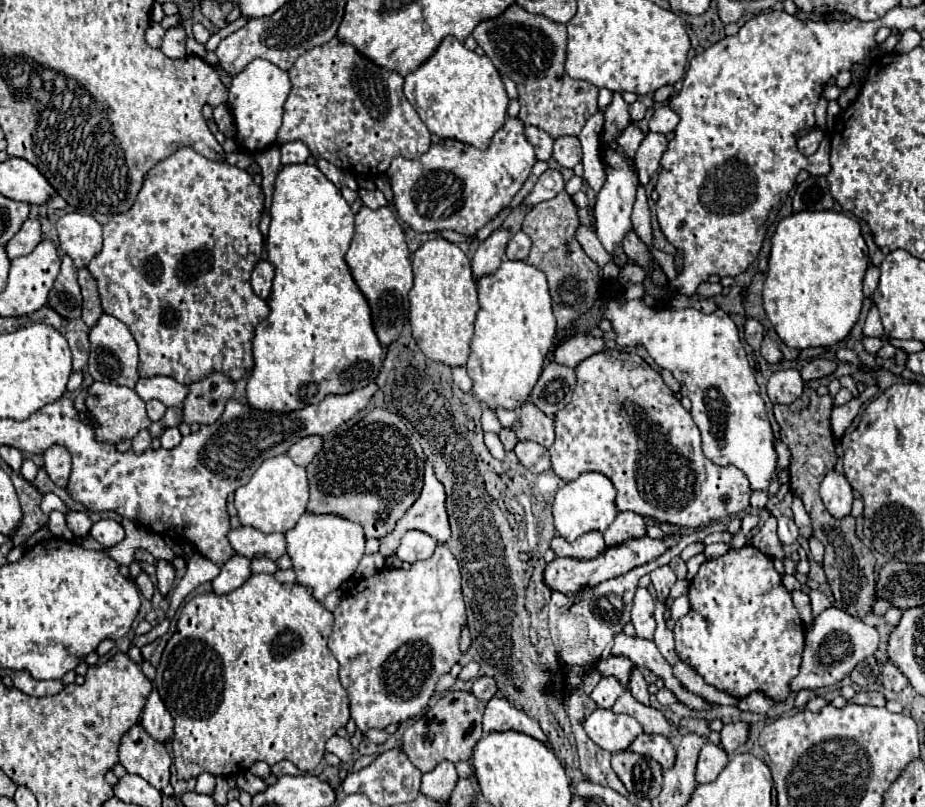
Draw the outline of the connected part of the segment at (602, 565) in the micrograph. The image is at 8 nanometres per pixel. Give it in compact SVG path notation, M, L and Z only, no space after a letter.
M645 535L645 537L639 537L639 539L627 539L627 541L623 541L621 545L615 545L615 547L607 547L607 551L599 553L593 559L571 559L571 557L555 559L555 561L547 563L545 583L555 591L571 595L571 593L581 591L583 587L595 587L595 585L599 585L607 579L619 577L619 575L623 575L623 573L627 573L627 571L631 571L639 565L655 561L669 547L677 545L677 541L679 541L679 535L669 535L669 537L663 537L663 539L651 539L651 537Z

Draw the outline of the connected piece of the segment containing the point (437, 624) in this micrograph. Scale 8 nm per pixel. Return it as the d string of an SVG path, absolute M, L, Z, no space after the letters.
M437 545L435 553L425 559L425 561L417 561L413 563L409 569L383 569L377 573L375 579L369 581L369 585L365 587L365 591L357 593L357 587L351 587L347 591L347 595L343 597L341 605L335 609L335 625L333 625L333 633L329 637L329 649L333 653L333 657L339 661L339 679L341 685L345 687L345 691L349 693L349 707L351 707L351 717L355 719L357 727L365 733L367 729L383 729L391 723L399 725L405 723L409 719L415 719L417 715L421 715L427 709L427 703L435 691L435 685L439 681L441 675L449 673L451 667L459 661L461 651L459 651L459 635L461 635L461 627L467 623L467 615L465 615L465 601L461 595L461 571L459 571L459 563L453 557L453 553L445 547L445 545Z

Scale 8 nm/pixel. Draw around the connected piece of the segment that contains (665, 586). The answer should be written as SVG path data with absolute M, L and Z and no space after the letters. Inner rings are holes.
M663 565L663 567L657 567L655 571L651 571L651 573L649 573L649 577L651 577L653 587L657 589L659 599L661 599L661 601L665 601L665 599L667 599L667 595L669 595L669 589L671 589L671 587L673 587L673 583L677 581L677 577L675 577L673 569L671 569L669 565Z

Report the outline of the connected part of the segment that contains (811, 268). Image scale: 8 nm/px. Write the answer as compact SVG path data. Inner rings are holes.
M801 211L785 217L771 239L769 273L763 287L765 315L779 339L791 349L831 347L847 339L863 307L863 277L869 267L867 245L857 219L835 211Z

